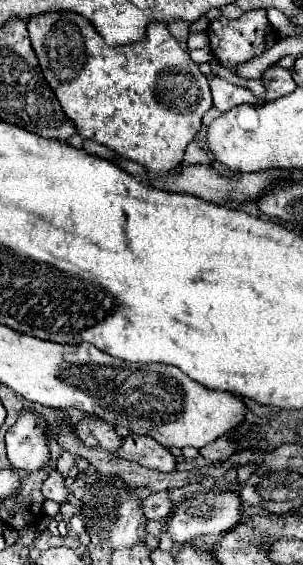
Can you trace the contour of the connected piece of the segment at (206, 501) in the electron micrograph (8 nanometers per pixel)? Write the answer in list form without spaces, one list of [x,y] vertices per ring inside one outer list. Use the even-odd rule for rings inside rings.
[[[210,490],[204,494],[196,494],[192,498],[182,500],[174,508],[170,522],[166,524],[166,532],[178,544],[186,544],[202,536],[216,536],[216,534],[232,530],[242,520],[240,510],[242,510],[240,496],[232,490]]]

